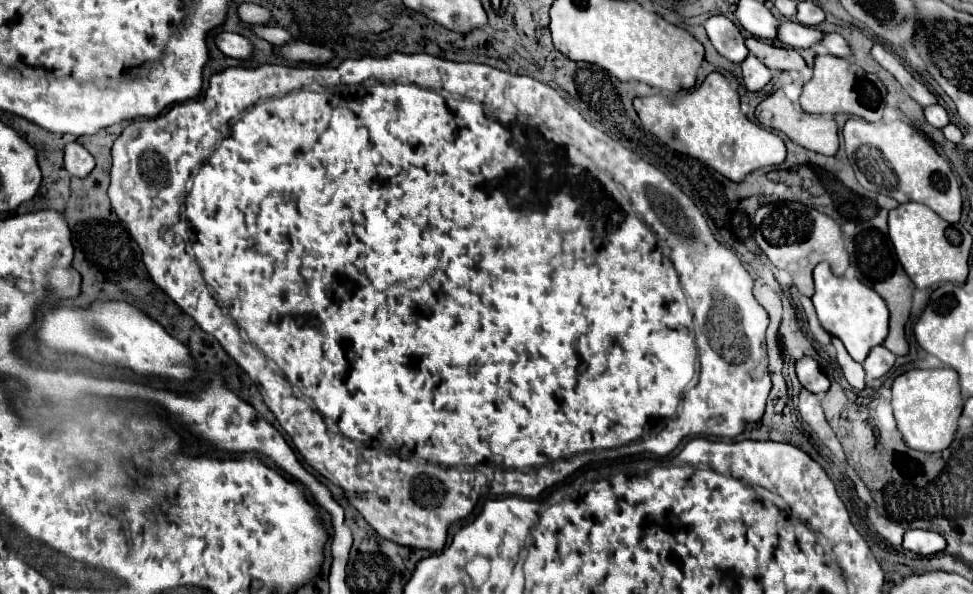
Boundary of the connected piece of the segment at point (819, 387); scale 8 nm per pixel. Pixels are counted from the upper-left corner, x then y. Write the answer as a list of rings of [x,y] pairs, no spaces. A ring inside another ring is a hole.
[[[803,356],[801,360],[795,362],[795,370],[797,370],[797,378],[803,384],[803,388],[807,388],[813,394],[823,394],[829,390],[829,378],[819,370],[819,364],[815,358],[811,356]]]

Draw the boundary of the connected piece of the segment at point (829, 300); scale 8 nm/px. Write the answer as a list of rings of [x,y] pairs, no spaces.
[[[817,264],[815,272],[815,294],[813,304],[819,316],[821,326],[831,334],[843,340],[849,356],[855,362],[863,362],[873,346],[883,344],[889,332],[889,310],[885,300],[869,286],[859,282],[857,278],[839,278],[831,272],[829,264]]]

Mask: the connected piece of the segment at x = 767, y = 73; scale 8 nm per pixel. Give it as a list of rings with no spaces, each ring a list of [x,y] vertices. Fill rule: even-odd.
[[[749,54],[743,64],[743,80],[747,90],[761,90],[771,80],[771,70],[753,54]]]

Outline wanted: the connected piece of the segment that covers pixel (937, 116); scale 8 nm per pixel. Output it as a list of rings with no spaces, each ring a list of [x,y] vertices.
[[[933,104],[925,108],[925,118],[935,128],[945,128],[949,124],[949,116],[941,104]]]

